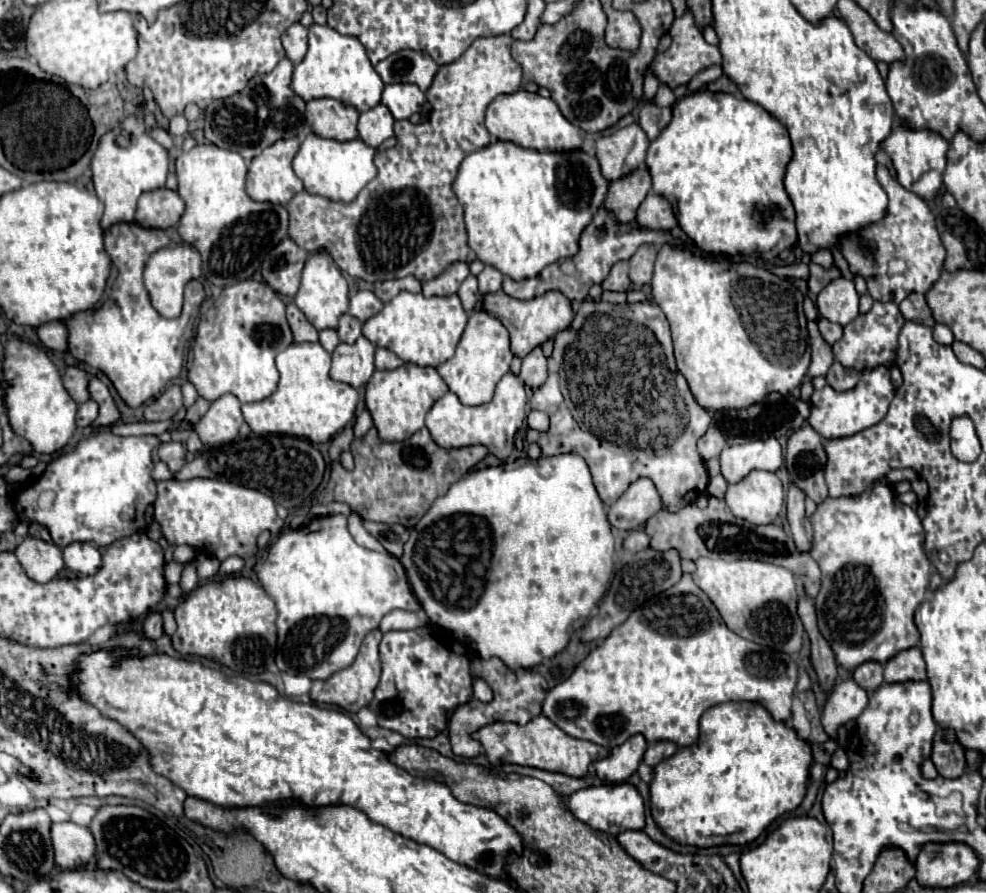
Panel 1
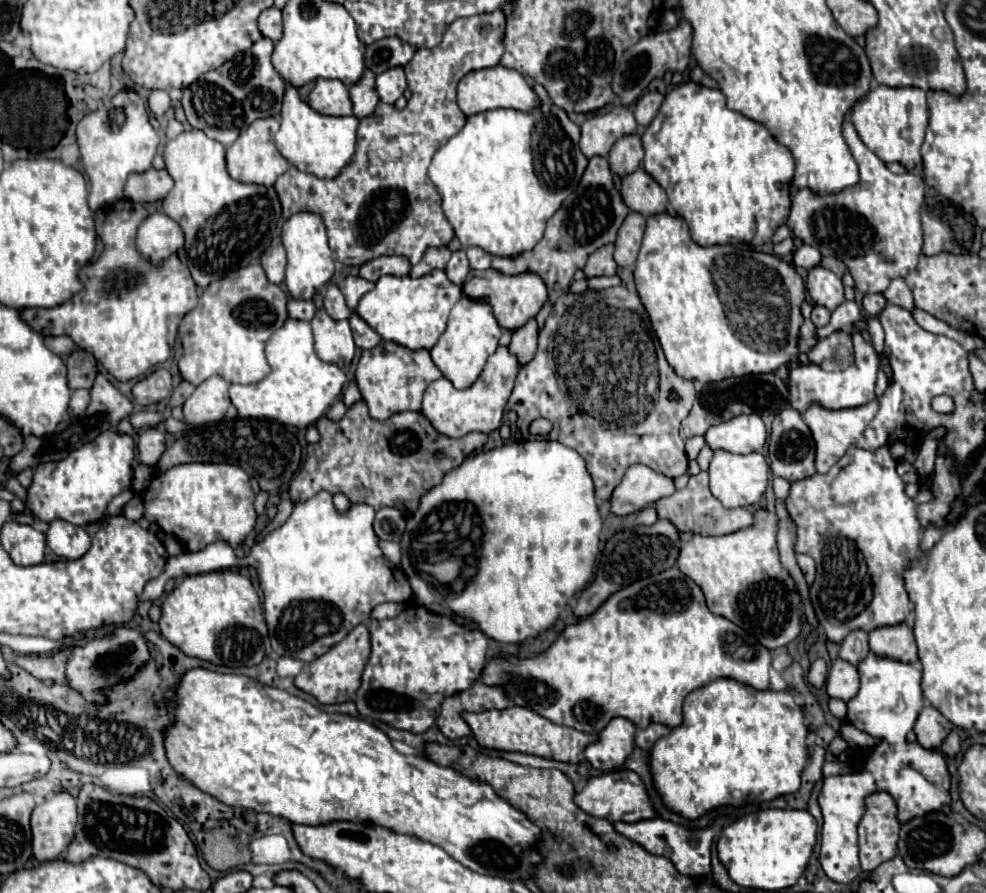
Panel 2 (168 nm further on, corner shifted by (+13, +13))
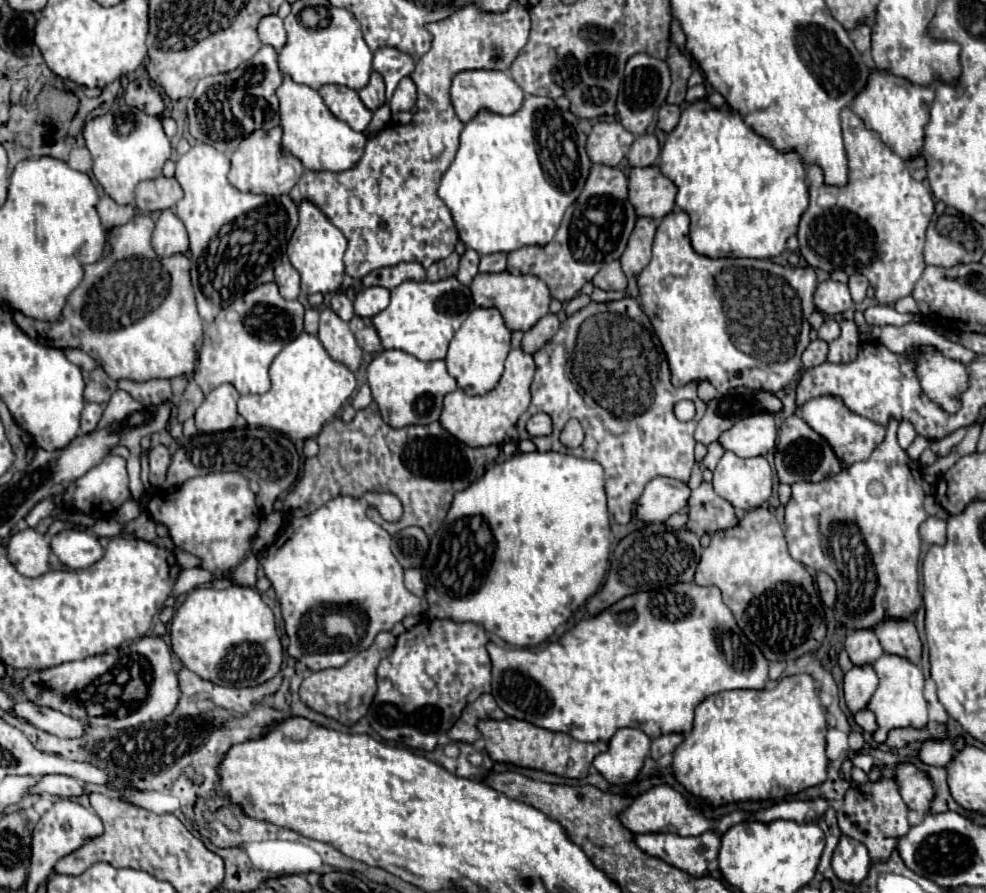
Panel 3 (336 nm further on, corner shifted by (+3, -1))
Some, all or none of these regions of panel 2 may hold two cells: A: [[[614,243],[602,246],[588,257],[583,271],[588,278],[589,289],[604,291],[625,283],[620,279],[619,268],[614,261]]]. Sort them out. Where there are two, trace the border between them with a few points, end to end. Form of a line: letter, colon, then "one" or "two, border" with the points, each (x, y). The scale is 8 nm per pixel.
A: two, border (618, 274), (594, 276), (588, 279)

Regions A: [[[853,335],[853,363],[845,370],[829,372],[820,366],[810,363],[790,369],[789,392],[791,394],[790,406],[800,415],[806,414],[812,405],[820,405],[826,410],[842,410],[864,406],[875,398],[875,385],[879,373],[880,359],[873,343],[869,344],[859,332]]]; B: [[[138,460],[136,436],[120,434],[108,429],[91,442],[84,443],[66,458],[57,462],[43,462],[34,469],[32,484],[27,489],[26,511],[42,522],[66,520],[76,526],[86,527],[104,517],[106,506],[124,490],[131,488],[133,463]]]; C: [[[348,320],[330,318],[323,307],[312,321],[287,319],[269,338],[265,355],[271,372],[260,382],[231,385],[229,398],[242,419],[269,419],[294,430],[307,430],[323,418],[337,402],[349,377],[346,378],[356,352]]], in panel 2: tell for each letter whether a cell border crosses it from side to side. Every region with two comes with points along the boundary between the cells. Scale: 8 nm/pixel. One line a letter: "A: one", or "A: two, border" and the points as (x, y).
A: one
B: one
C: two, border (310, 323), (315, 353), (323, 361), (335, 363), (345, 371)

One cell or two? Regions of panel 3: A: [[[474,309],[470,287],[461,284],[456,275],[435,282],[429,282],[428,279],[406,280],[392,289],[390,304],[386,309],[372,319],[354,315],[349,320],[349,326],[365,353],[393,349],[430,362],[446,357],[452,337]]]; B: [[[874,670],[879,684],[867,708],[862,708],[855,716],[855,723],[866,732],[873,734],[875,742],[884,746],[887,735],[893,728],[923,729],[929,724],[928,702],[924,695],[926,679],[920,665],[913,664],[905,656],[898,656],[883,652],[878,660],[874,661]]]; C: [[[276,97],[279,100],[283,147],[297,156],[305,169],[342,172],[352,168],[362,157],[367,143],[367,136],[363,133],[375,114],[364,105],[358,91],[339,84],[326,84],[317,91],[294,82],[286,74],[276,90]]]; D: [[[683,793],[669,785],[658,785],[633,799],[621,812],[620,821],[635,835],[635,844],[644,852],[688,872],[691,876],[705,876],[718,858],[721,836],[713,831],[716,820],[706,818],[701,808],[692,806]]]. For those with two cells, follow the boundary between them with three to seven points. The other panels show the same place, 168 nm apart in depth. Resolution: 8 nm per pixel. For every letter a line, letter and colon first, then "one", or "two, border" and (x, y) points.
A: two, border (371, 319), (377, 334), (383, 348)
B: two, border (867, 708), (875, 716), (878, 727), (873, 733)
C: two, border (318, 91), (325, 105), (335, 115), (353, 129), (363, 132)
D: two, border (712, 830), (697, 835), (681, 835), (669, 831), (647, 831), (635, 835)

